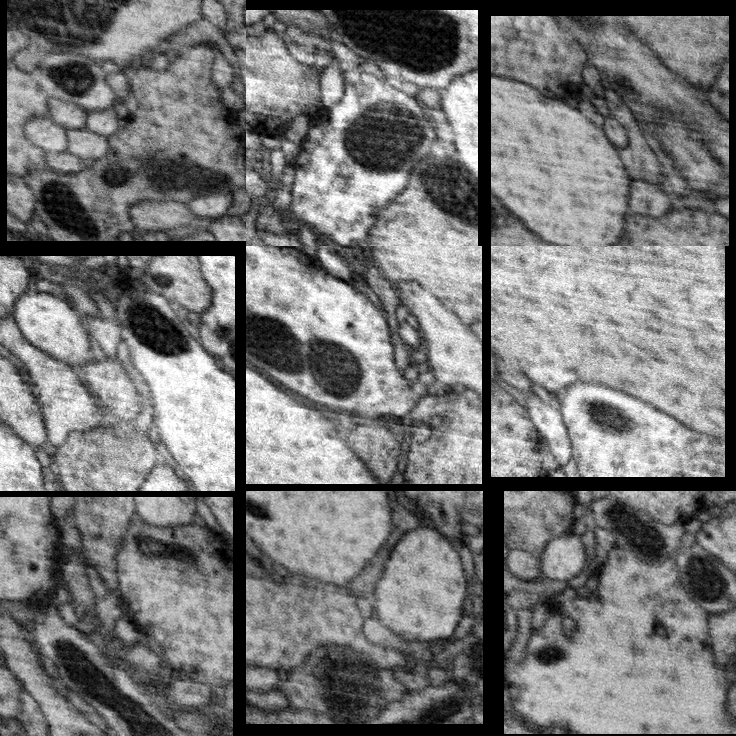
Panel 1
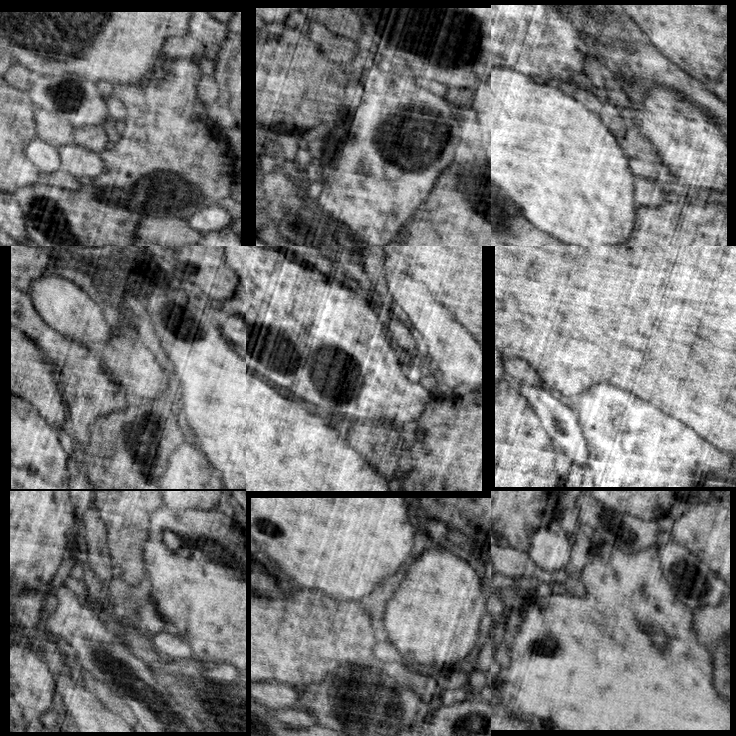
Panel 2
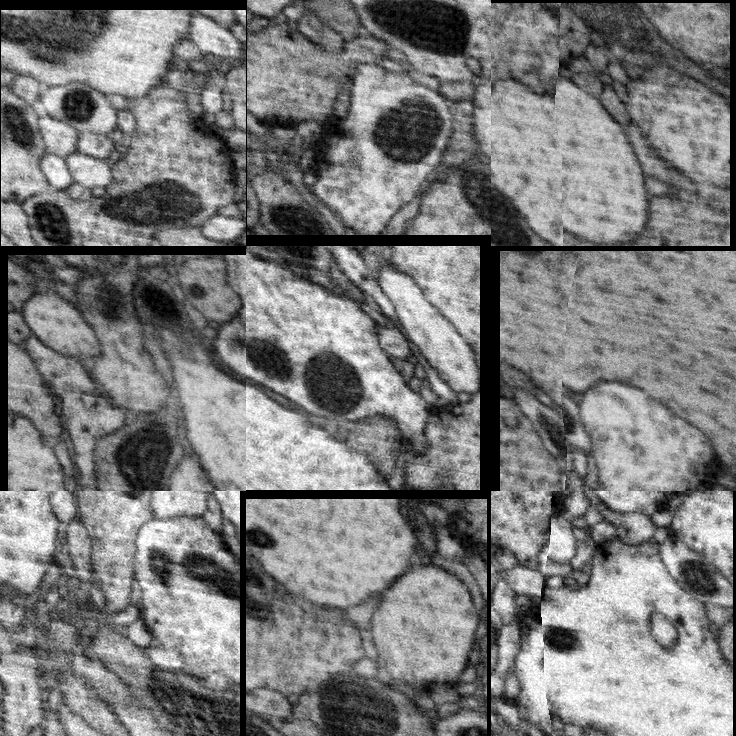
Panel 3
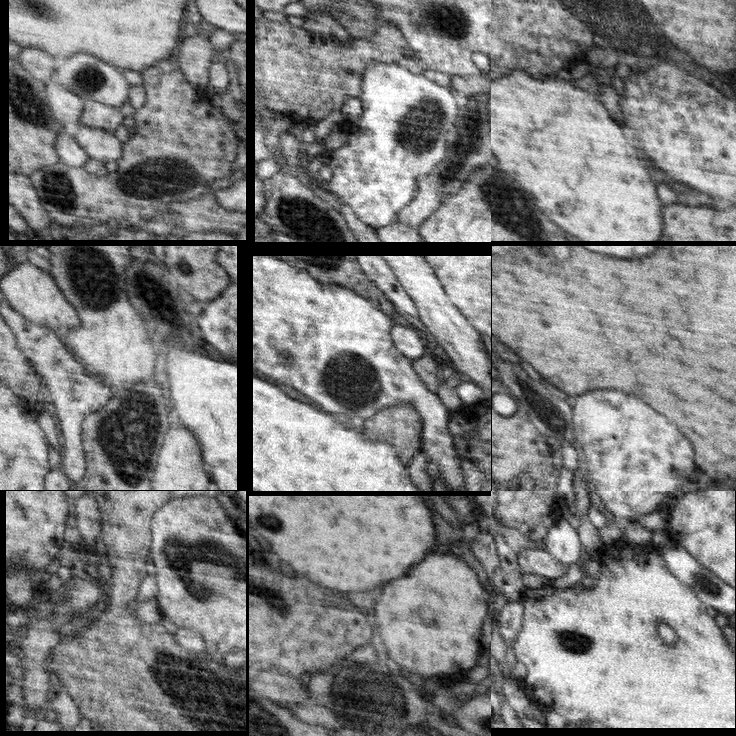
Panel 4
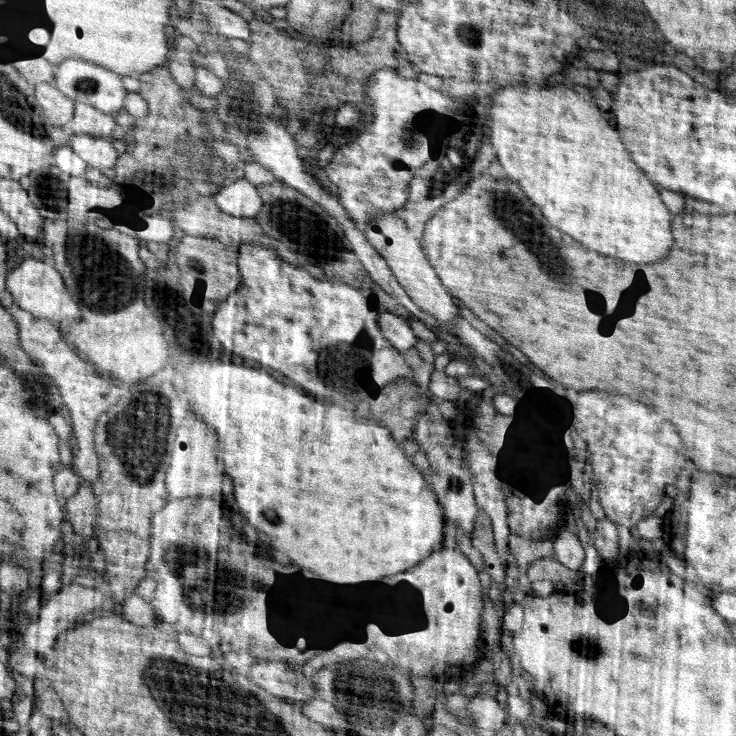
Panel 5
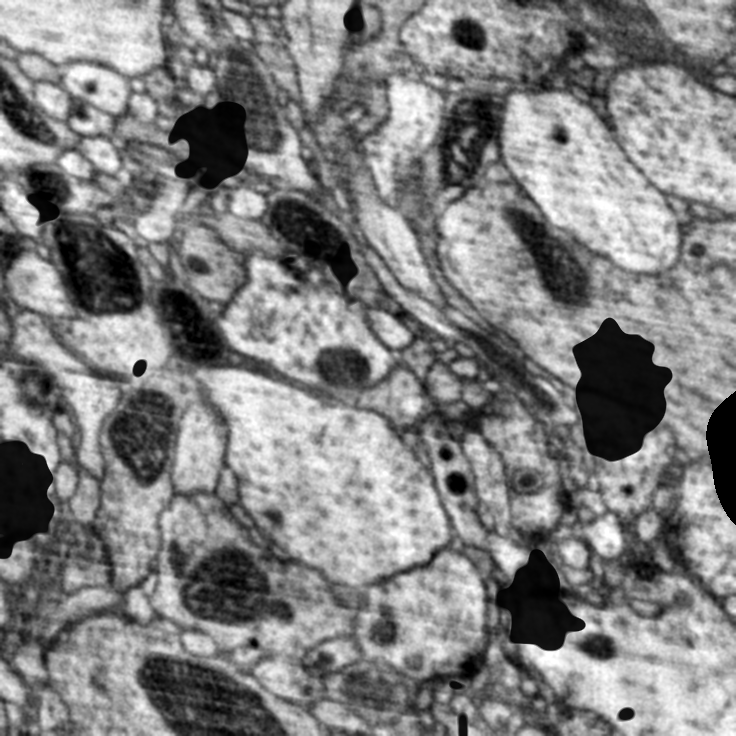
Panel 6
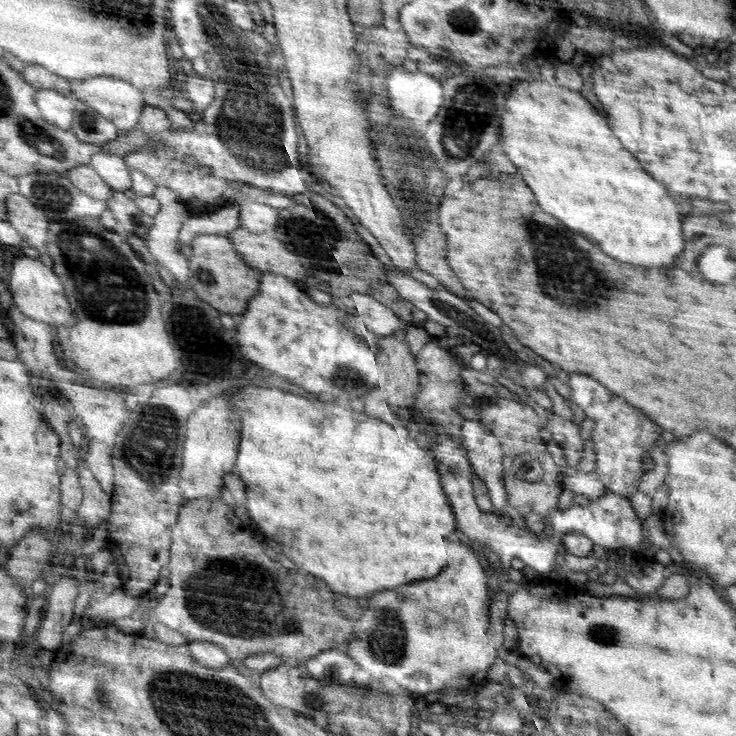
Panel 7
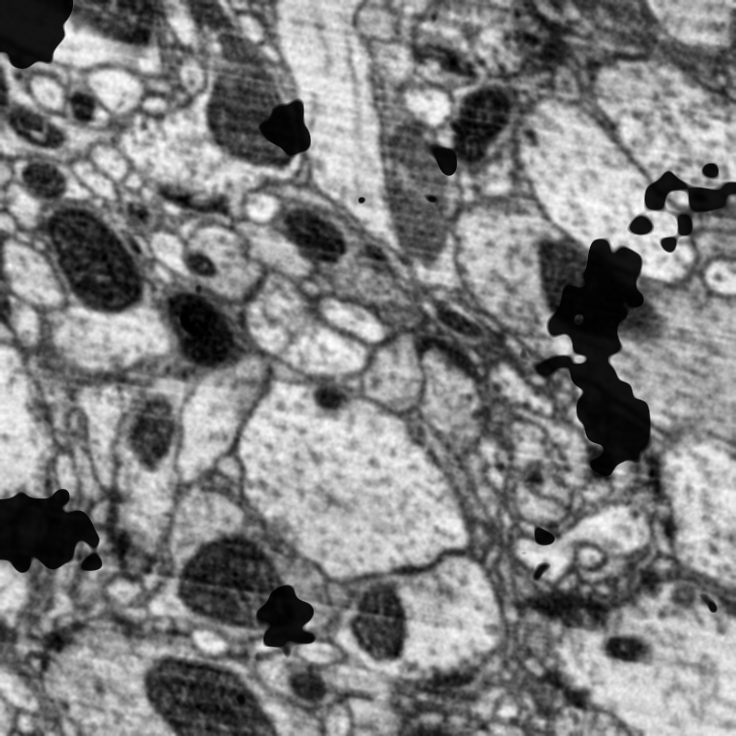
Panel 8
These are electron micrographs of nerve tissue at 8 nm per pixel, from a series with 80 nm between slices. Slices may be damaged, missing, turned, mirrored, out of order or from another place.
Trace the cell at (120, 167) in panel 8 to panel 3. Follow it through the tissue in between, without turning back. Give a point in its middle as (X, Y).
(92, 172)

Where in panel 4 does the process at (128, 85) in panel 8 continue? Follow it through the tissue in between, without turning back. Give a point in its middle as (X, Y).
(84, 72)

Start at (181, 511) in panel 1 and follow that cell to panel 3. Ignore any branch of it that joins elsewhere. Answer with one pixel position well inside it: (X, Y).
(179, 492)

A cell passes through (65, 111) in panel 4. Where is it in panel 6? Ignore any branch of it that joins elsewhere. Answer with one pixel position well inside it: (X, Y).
(58, 102)

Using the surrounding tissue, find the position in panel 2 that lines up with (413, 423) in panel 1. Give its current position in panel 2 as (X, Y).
(413, 429)

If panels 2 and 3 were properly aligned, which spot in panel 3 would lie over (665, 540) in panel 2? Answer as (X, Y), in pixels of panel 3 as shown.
(669, 534)

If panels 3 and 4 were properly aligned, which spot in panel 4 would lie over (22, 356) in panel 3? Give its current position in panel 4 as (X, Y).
(6, 334)

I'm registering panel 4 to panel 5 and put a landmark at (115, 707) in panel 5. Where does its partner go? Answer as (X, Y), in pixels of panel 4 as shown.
(121, 702)

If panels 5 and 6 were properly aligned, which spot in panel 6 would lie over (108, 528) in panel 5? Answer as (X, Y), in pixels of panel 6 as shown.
(108, 528)

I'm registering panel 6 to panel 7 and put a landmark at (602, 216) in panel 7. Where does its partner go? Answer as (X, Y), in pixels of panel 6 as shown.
(607, 228)

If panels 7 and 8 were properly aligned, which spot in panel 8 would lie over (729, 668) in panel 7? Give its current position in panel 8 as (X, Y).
(734, 680)

